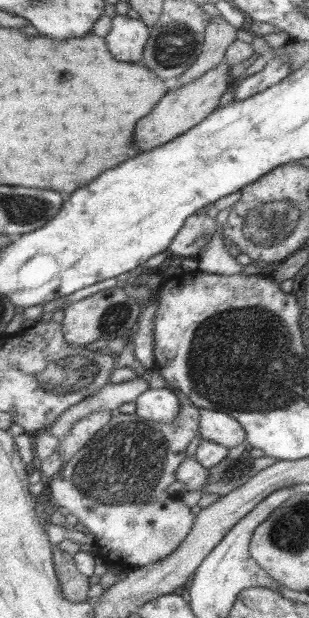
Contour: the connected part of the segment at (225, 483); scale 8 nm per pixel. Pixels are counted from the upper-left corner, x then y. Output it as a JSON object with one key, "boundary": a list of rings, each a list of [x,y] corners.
{"boundary":[[[244,452],[241,457],[235,460],[225,458],[219,464],[207,470],[209,472],[207,484],[203,486],[200,492],[201,494],[224,496],[276,461],[277,458],[266,455],[262,458],[251,458],[247,452]]]}

